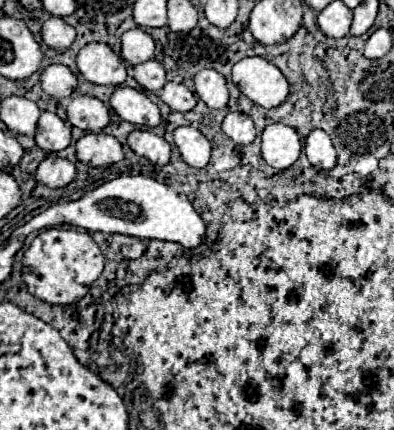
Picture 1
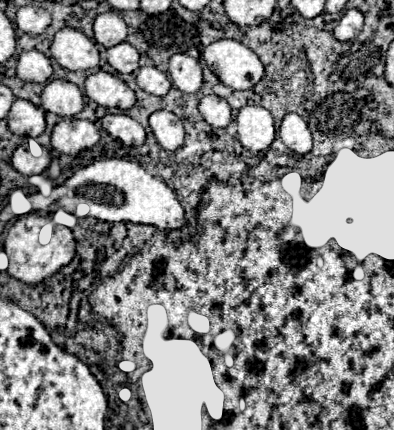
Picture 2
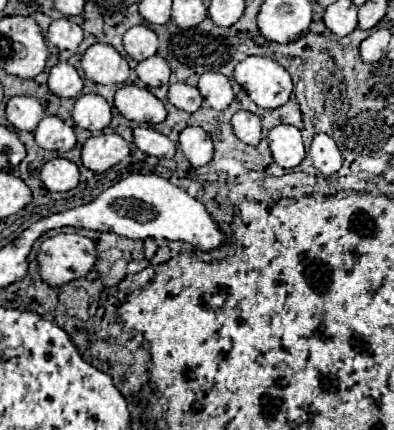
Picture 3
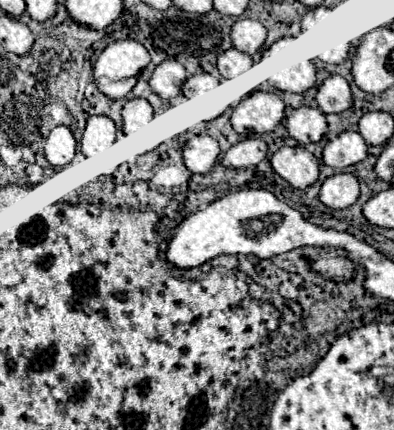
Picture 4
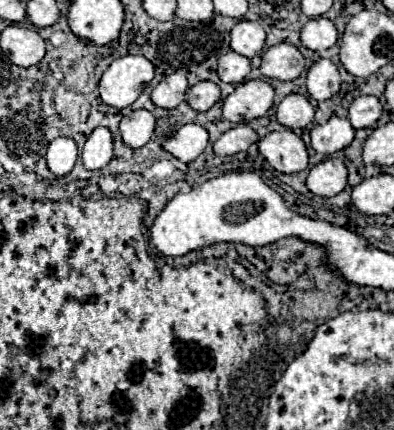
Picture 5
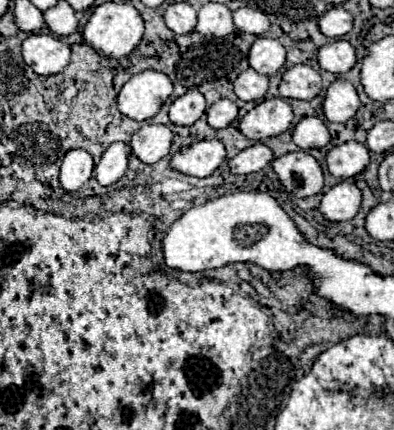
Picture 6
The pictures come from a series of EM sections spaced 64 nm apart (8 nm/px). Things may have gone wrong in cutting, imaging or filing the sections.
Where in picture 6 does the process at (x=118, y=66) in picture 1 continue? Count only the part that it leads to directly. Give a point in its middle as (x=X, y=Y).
(x=301, y=83)

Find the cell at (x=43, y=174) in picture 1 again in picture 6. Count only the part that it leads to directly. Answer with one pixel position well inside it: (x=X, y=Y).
(x=343, y=201)

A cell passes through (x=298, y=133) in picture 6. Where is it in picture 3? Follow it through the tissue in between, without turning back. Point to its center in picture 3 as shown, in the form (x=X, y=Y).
(x=91, y=112)

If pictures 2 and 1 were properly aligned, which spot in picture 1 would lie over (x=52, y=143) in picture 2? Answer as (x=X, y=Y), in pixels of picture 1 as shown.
(x=79, y=158)

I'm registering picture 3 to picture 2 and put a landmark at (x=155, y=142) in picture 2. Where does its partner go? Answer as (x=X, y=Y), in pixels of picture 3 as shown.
(x=182, y=158)

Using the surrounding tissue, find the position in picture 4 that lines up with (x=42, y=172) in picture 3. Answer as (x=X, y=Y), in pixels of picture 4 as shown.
(x=360, y=187)

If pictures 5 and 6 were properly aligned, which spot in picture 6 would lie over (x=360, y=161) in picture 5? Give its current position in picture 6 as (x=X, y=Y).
(x=377, y=186)

